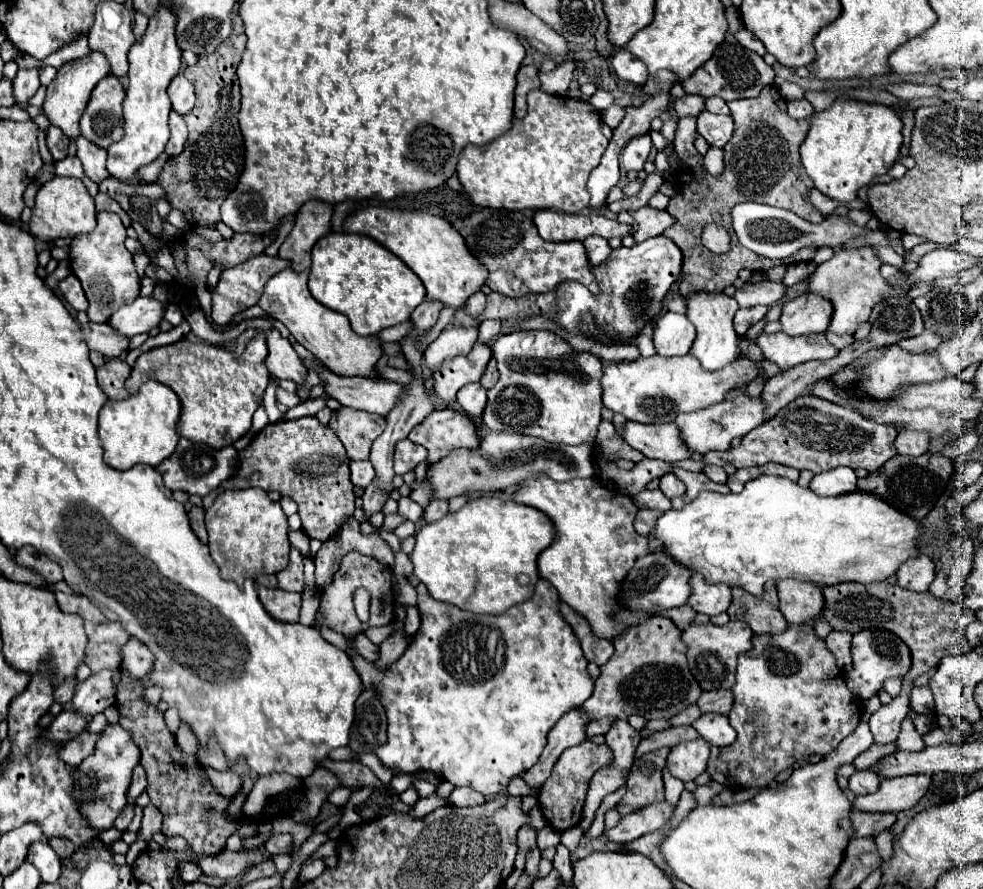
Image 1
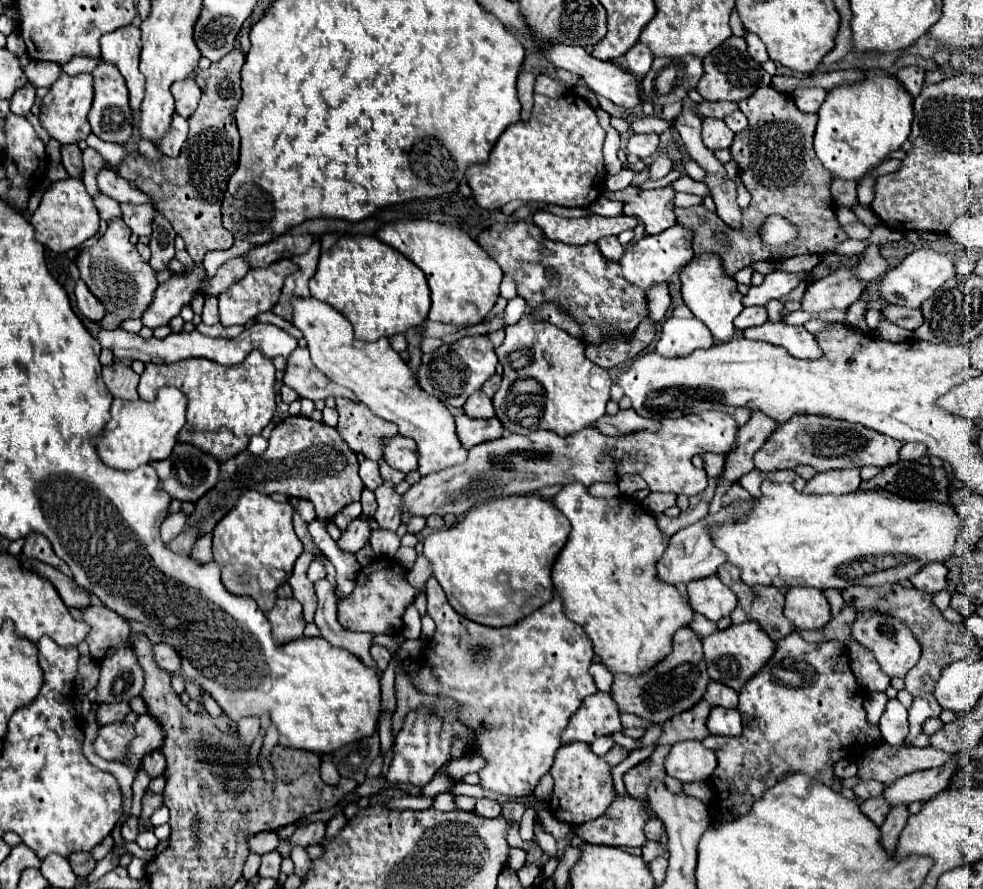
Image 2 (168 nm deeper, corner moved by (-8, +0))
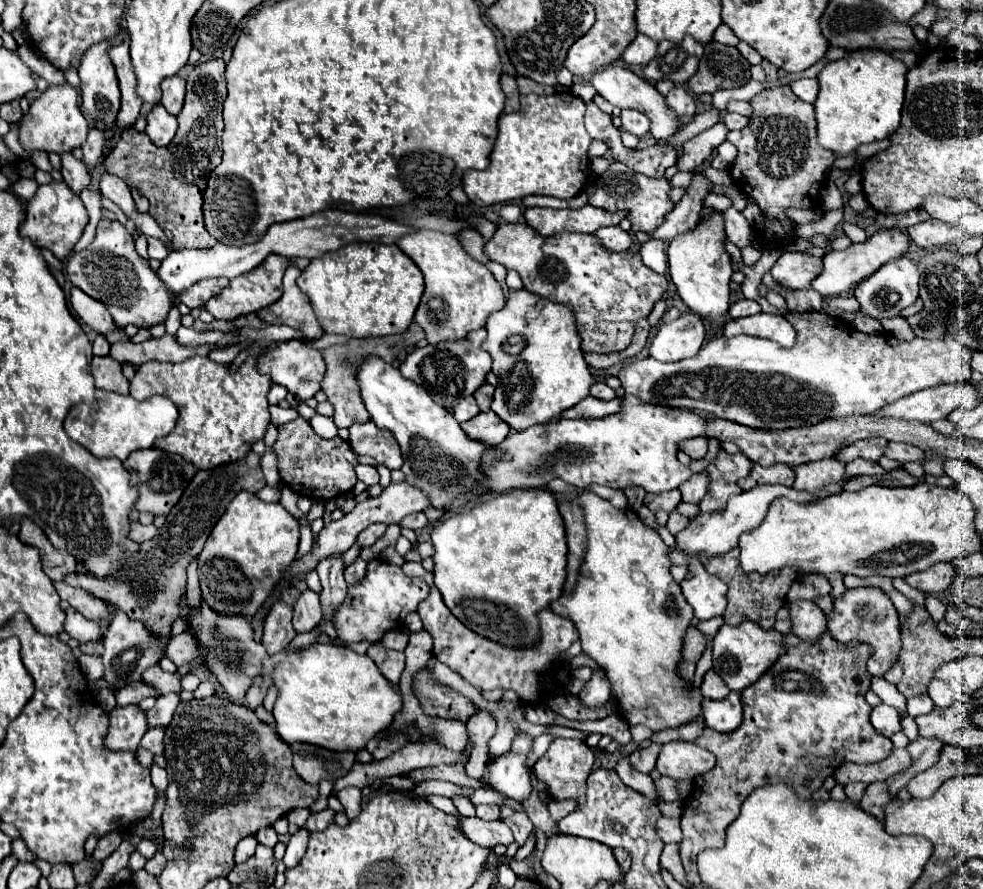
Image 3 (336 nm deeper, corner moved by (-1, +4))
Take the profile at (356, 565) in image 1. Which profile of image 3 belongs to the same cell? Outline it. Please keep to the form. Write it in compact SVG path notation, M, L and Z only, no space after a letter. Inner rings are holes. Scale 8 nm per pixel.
M382 558L370 560L366 578L360 584L350 586L344 604L334 614L332 624L338 632L338 640L342 640L342 642L360 642L360 640L378 642L386 632L398 630L404 626L406 614L410 614L418 608L418 604L426 598L428 590L430 588L422 578L408 578L400 566L390 564Z

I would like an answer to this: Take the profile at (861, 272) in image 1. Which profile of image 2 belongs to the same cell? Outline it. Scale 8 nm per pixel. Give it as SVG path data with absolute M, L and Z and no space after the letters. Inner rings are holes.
M869 246L861 260L853 266L853 274L857 276L857 280L863 280L863 282L875 282L879 276L883 276L887 270L889 270L889 262L879 254L879 248L877 246Z

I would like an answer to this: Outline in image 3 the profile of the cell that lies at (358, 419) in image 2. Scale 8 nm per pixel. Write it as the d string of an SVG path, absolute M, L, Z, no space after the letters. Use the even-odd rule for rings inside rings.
M414 322L408 326L408 330L404 334L396 334L396 336L382 336L382 338L350 338L344 344L334 344L330 348L322 350L324 362L326 362L326 374L322 378L322 392L328 396L328 402L334 406L334 424L338 428L348 428L358 420L368 420L370 414L364 408L360 390L358 390L358 366L362 364L362 360L366 356L378 356L384 362L394 362L396 354L400 354L404 348L414 346L416 342L420 342L424 338L422 330L418 326L414 326Z

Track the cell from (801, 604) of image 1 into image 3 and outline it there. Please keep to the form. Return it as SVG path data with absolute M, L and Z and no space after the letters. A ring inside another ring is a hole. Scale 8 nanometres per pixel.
M796 600L790 604L792 634L804 642L818 642L826 632L824 612L810 600Z

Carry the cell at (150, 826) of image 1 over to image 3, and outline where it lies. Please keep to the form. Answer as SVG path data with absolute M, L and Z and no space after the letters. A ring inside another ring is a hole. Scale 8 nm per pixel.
M152 764L152 784L156 786L156 792L164 792L168 778L166 778L166 770L160 768L158 764Z

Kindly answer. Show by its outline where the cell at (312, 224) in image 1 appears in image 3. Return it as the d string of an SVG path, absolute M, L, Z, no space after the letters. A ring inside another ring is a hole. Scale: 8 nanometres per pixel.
M290 266L284 274L282 298L278 302L274 302L272 306L258 310L256 316L270 326L286 324L294 330L300 330L306 340L318 340L324 334L324 330L320 328L306 294L302 294L302 290L298 290L298 286L296 286L298 274L300 274L300 270L296 266Z

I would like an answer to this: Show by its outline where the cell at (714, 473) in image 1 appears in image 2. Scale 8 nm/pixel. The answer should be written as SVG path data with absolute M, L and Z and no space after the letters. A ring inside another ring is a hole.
M703 454L701 456L705 462L705 472L709 478L719 478L725 468L725 456L721 454Z

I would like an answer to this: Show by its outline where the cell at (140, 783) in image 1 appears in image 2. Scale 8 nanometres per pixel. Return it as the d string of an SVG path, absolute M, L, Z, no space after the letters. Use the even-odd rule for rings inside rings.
M155 750L143 758L143 770L149 774L149 778L157 778L165 770L165 758L161 750Z

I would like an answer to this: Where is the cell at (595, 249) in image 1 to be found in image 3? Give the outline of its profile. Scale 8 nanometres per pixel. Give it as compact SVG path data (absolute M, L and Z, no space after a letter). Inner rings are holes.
M606 226L596 232L596 236L602 240L602 244L612 252L624 252L630 248L632 238L628 232L624 232L620 226Z

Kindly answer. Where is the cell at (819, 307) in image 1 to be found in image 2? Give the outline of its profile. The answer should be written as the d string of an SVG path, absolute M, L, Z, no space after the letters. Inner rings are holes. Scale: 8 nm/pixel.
M839 266L827 278L815 280L807 286L801 300L801 308L811 314L829 310L847 310L855 300L859 300L865 290L865 282L859 282L851 268Z

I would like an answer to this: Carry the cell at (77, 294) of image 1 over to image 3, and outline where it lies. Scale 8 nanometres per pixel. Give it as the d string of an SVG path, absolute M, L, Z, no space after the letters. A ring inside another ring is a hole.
M72 288L70 304L72 304L74 312L88 326L92 326L98 334L108 334L110 330L118 330L116 322L110 318L110 312L106 310L106 306L102 302L98 302L98 300L90 298L88 294L84 294L80 288Z

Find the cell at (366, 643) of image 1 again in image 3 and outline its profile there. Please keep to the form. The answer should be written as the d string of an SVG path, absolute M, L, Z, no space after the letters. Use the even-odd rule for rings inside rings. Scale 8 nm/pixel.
M372 644L366 652L374 664L378 666L378 670L384 674L384 678L388 678L394 686L400 682L402 670L405 668L405 654L398 650L386 650L380 644Z

